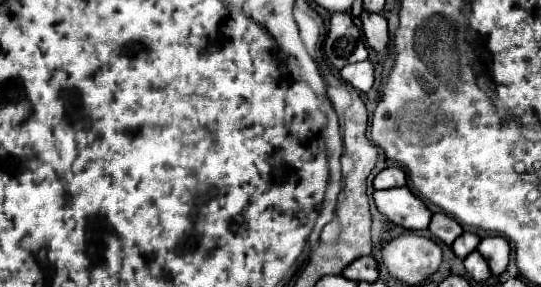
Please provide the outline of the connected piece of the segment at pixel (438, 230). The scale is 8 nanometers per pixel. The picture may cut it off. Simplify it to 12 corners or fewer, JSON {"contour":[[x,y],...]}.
{"contour":[[433,213],[429,231],[451,245],[463,233],[445,213]]}

